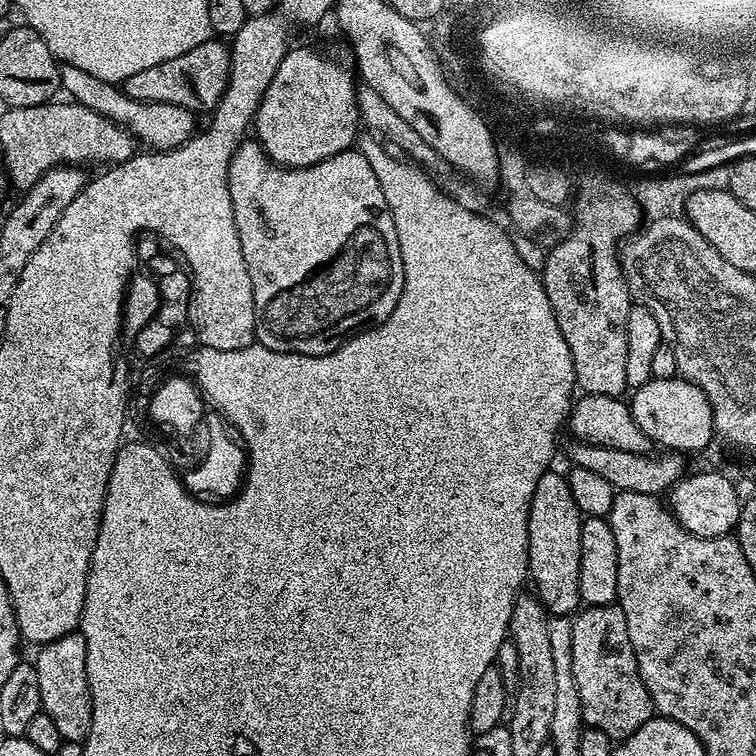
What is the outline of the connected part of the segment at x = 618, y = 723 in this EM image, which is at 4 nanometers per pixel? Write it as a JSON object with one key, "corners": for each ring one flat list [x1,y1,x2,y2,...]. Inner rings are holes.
{"corners":[[617,603,585,607,572,620,572,626,573,676,581,698,585,725,602,730,613,741,624,740,654,715,652,699,634,658,630,630,626,630,626,614,622,614]]}

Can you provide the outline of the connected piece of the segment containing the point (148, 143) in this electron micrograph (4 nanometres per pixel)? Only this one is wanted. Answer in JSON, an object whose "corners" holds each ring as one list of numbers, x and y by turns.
{"corners":[[60,64,60,86,69,101,94,110,94,114,102,114,115,124,123,124,137,141,144,143,143,147,157,152,169,152,192,139,197,131,197,117,182,106,170,106,162,102,138,102,125,95,123,89,106,82,102,78,94,78,94,74,86,74,86,70,78,70,78,66]]}

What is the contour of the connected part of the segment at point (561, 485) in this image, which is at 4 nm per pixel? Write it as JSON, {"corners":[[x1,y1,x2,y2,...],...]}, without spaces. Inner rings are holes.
{"corners":[[549,470,538,478,538,486,534,486,534,498,530,502,528,515,528,574,530,584,533,584,535,595,544,606,545,612,553,617,571,617,581,607,578,574,582,558,582,538,580,537,580,522,582,514,578,506,574,506,574,494,570,494,567,475]]}

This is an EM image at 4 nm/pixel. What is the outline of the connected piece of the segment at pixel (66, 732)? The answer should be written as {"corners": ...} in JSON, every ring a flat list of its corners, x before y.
{"corners":[[79,631,71,632,43,645,37,652,40,653,34,659,34,667,42,689,42,711,50,714,65,741,84,741,90,734,92,721,92,699,86,678,86,638]]}

